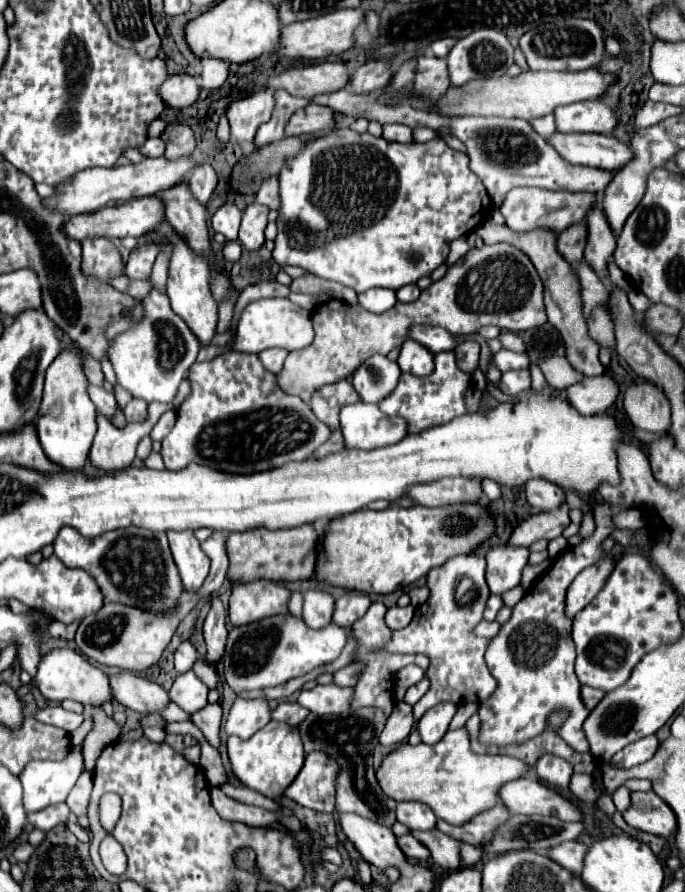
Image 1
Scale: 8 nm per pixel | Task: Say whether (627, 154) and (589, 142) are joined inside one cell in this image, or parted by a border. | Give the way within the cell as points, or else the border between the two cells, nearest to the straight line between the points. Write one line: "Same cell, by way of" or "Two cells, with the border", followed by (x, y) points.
Same cell, by way of (617, 162)

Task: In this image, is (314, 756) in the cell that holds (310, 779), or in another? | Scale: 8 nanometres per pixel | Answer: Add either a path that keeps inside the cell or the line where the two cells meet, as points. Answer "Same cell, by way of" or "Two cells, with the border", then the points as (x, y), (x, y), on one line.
Same cell, by way of (310, 768)

